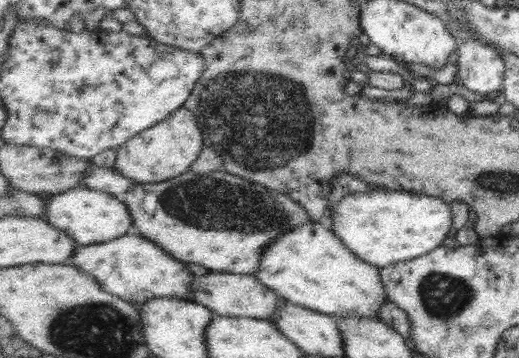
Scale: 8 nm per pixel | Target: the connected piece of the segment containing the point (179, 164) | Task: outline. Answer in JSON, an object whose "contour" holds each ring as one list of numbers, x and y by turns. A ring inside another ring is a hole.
{"contour":[[182,107,174,115,134,136,118,148,115,169,137,183,165,182,191,170,190,166,199,158,205,146,198,118,191,110]]}

